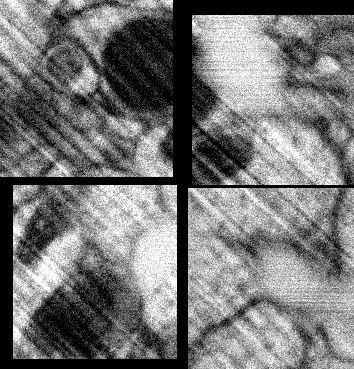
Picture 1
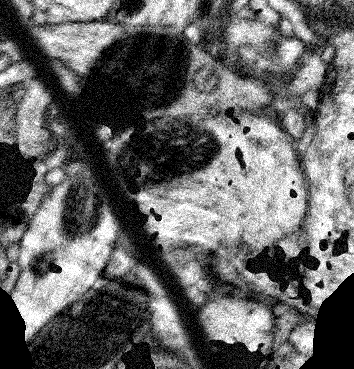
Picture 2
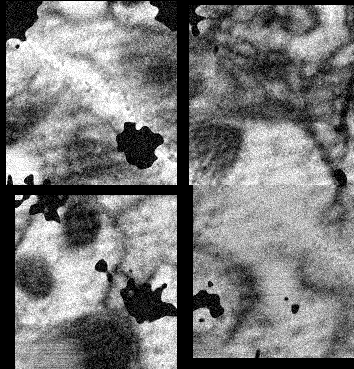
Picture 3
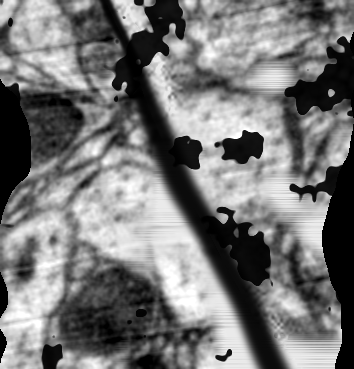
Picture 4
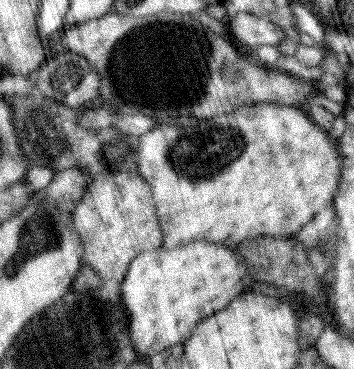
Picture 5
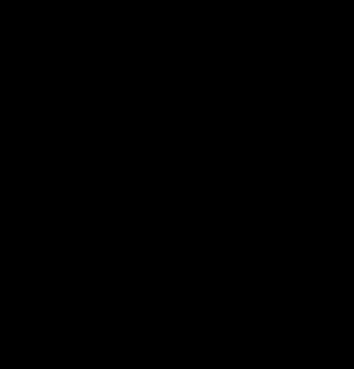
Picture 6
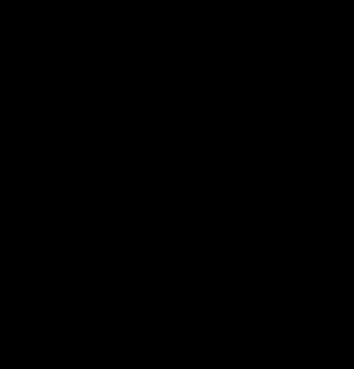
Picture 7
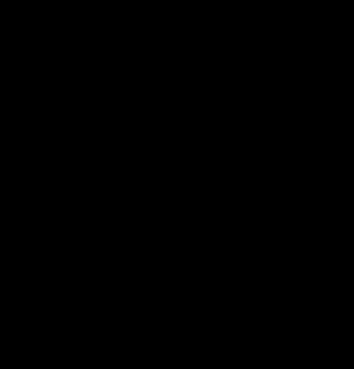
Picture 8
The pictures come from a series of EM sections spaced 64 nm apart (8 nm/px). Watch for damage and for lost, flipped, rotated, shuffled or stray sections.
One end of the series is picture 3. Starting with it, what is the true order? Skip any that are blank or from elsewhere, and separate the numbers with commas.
3, 2, 5, 1, 4

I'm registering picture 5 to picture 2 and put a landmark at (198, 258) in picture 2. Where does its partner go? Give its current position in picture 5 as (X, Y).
(220, 260)

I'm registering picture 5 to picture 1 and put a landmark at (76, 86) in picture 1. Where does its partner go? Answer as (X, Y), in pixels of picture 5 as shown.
(76, 94)

